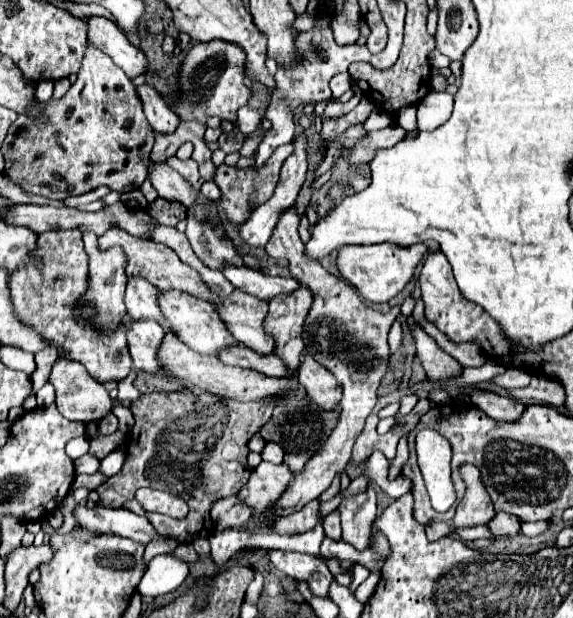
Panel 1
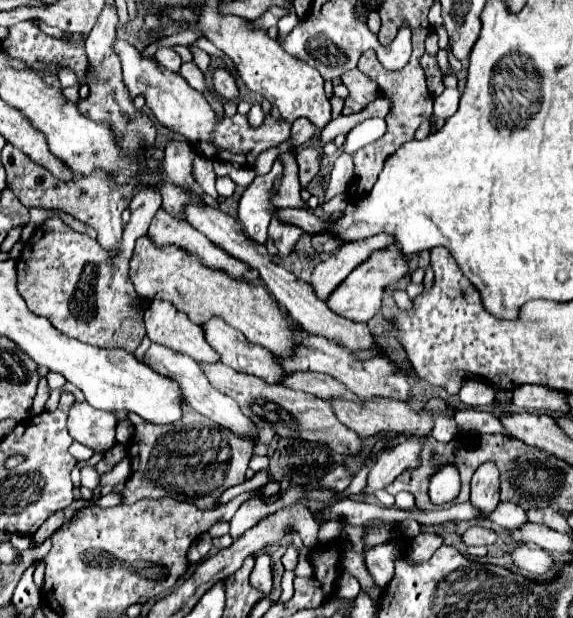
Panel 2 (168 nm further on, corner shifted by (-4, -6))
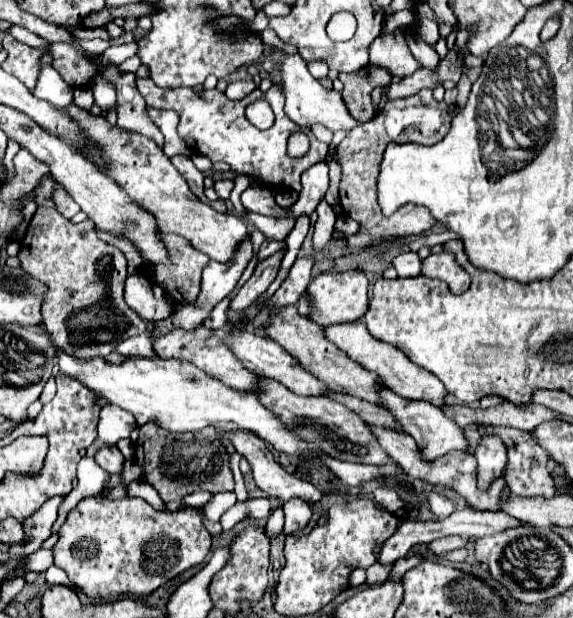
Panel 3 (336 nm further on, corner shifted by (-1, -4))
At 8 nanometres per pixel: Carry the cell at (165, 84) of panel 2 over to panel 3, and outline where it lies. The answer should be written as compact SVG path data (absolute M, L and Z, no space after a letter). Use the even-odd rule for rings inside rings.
M137 79L137 89L139 93L145 97L145 103L153 109L173 109L179 113L181 121L177 127L179 137L189 145L189 149L193 153L201 153L207 155L211 161L223 161L231 165L231 171L235 173L243 173L255 179L263 179L263 183L267 185L281 185L281 187L289 187L293 191L301 191L301 175L303 171L307 171L311 165L319 163L325 159L329 145L317 141L313 137L313 133L309 131L309 127L301 127L297 123L293 123L285 113L283 113L283 95L281 95L281 85L273 83L273 87L263 93L259 89L255 89L251 95L247 95L245 99L239 101L231 101L225 97L225 93L219 93L217 89L211 91L193 91L189 87L157 87L151 79ZM265 99L269 101L273 113L275 113L275 123L271 129L261 131L255 125L251 125L245 117L245 109L247 105ZM293 133L305 133L311 141L309 151L303 157L289 157L287 155L287 141Z

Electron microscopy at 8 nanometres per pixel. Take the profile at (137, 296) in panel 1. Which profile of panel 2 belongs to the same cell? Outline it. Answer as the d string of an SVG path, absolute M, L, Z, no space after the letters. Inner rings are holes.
M152 299L150 307L144 311L144 323L146 323L146 333L148 337L164 347L170 347L178 353L184 353L188 357L192 357L196 363L204 363L204 365L212 365L220 361L220 355L208 345L206 337L204 337L204 329L200 323L192 323L184 313L180 313L170 301L160 301L160 299Z

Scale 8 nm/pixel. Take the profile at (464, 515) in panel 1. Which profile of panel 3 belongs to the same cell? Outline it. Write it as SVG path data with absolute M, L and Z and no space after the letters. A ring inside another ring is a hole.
M483 437L475 449L475 459L479 487L485 489L489 483L493 483L493 479L499 479L503 475L503 469L507 465L507 449L499 437Z

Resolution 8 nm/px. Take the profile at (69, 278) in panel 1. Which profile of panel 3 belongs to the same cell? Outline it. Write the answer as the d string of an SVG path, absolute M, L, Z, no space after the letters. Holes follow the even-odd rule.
M37 207L21 241L19 261L31 279L47 285L41 305L43 323L53 343L69 355L77 355L79 359L103 357L113 353L117 343L147 329L145 321L123 299L127 279L125 255L99 239L89 219L71 223L57 209Z

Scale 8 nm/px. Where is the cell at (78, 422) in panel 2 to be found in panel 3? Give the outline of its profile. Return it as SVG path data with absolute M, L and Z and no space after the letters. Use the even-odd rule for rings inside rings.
M101 447L97 449L95 453L95 463L99 467L103 467L107 473L115 475L115 473L121 473L121 467L123 467L123 453L117 449L117 447Z

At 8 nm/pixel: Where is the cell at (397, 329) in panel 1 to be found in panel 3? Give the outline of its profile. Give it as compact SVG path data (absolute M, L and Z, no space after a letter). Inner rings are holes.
M379 387L379 405L387 407L395 419L400 423L405 432L417 441L417 447L421 451L421 455L425 455L425 459L437 459L449 451L467 451L467 441L463 437L463 429L449 417L445 417L441 413L439 407L433 407L431 403L425 401L409 401L409 399L401 399L399 395L393 395L393 391L389 391L387 387Z

